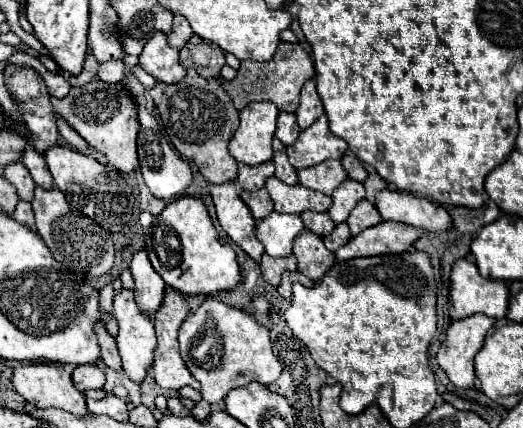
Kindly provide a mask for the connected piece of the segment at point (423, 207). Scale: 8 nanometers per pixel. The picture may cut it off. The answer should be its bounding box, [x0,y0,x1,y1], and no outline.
[375,190,453,234]

